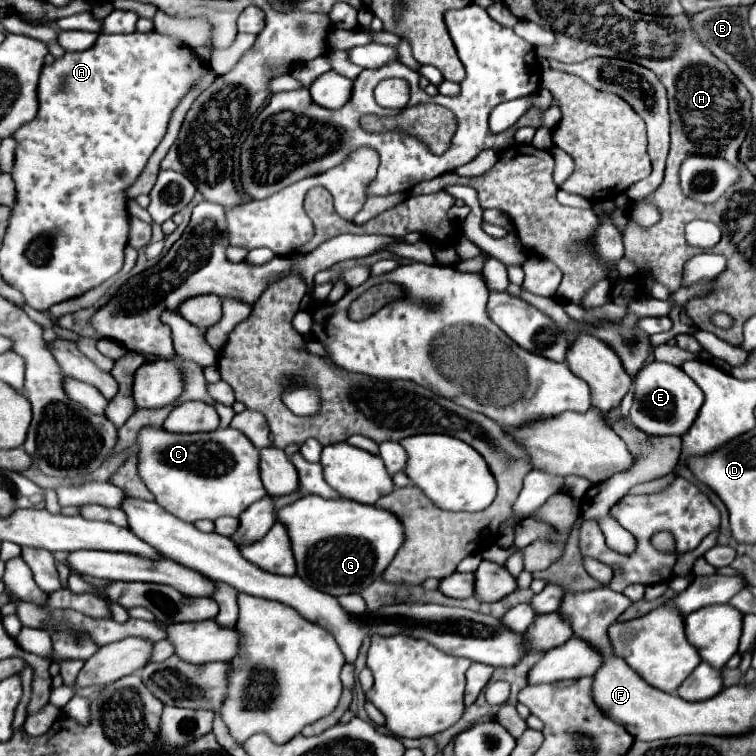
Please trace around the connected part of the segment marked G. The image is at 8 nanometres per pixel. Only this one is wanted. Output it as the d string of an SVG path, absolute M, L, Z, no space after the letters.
M302 496L298 502L278 510L278 522L282 522L288 528L288 534L292 540L292 552L298 568L296 574L312 588L318 588L320 592L326 592L332 596L360 592L366 586L370 586L374 580L378 580L406 540L404 524L394 512L360 504L354 500L346 500L346 498L326 500L322 496Z

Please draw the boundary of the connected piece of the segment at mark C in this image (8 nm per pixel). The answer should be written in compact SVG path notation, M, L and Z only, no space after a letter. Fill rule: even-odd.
M144 426L138 432L138 476L154 494L156 502L176 518L194 524L196 520L216 520L220 516L240 516L244 508L266 496L266 488L258 474L260 450L238 430L218 428L212 432L174 434L162 426Z

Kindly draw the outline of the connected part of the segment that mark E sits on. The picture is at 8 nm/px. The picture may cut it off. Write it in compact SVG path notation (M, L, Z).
M650 362L634 378L634 404L630 420L638 430L650 436L682 436L694 424L702 400L702 390L682 368L664 362Z

